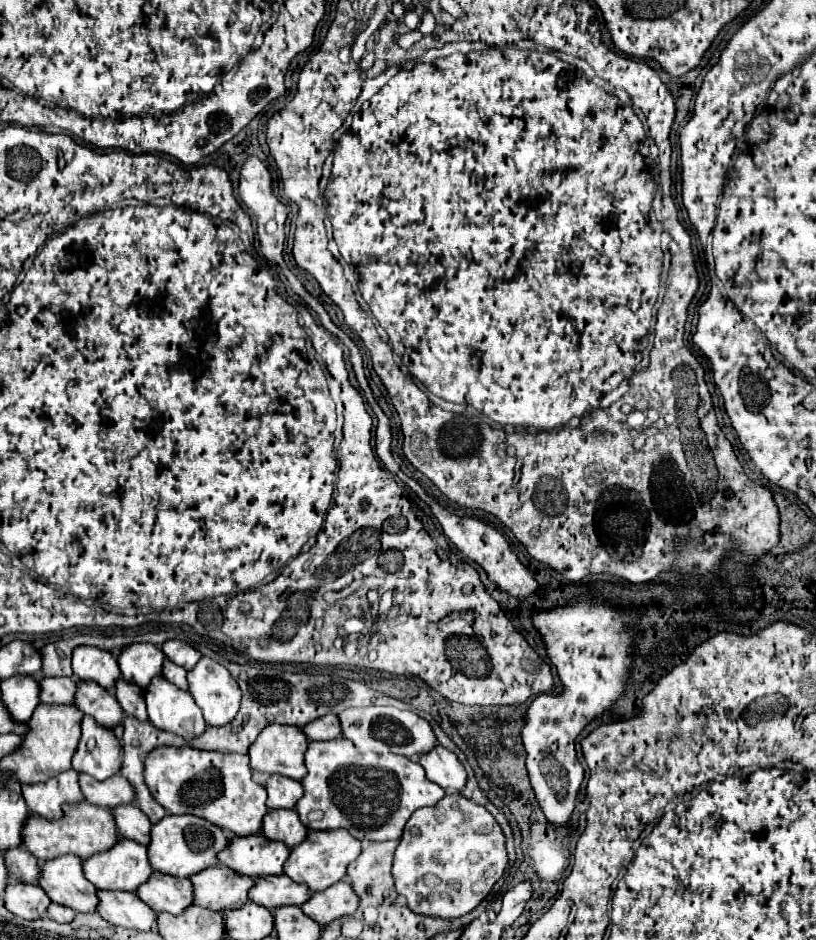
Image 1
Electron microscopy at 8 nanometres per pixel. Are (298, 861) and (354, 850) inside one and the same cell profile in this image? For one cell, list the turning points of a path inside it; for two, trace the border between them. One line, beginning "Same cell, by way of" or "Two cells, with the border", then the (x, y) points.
Same cell, by way of (326, 855)

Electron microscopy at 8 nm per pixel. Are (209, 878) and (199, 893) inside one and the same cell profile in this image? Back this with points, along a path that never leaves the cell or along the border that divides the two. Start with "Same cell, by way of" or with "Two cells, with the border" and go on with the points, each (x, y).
Same cell, by way of (207, 887)

